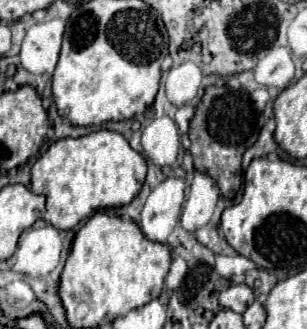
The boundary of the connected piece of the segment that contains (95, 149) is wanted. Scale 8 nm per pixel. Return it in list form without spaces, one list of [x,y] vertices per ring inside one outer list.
[[[96,131],[78,139],[58,139],[32,165],[32,191],[46,197],[44,221],[56,229],[74,229],[98,209],[128,205],[146,177],[146,161],[114,131]]]

